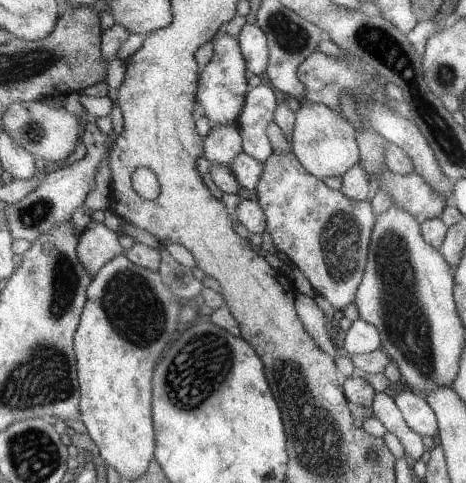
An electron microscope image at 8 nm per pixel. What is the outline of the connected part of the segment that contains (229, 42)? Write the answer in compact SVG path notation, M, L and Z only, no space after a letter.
M224 34L215 42L213 57L199 70L195 92L196 115L203 116L211 126L235 126L249 90L245 79L244 59L235 38Z

